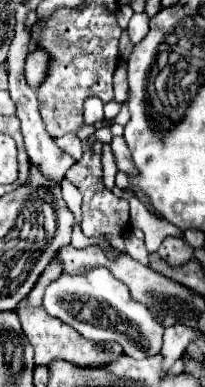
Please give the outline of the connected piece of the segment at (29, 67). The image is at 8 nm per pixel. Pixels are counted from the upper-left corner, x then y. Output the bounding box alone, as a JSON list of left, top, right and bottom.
[24,50,48,88]

